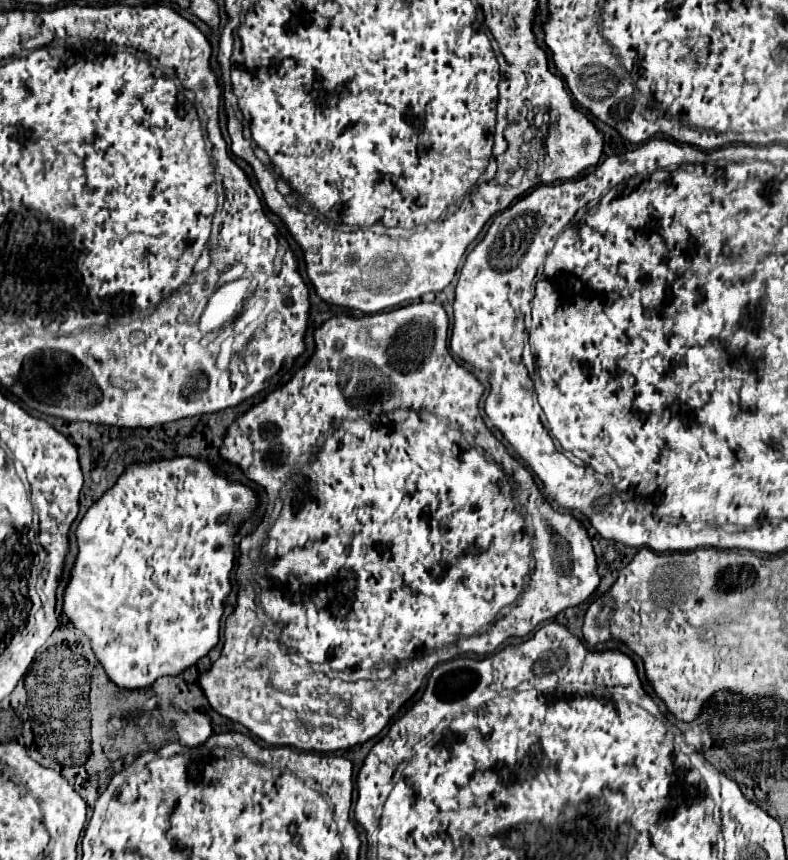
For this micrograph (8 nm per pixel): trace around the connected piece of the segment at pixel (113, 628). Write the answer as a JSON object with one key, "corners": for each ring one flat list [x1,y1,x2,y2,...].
{"corners":[[177,457,177,459,171,459,171,461,165,459,165,461,157,461,157,463,137,463,137,465,131,465,123,473,123,477,119,477,115,487,109,489,87,511,87,515,83,517,83,521,77,527,79,555,77,555,77,561,75,561,75,567,73,567,73,573,71,573,71,581,69,581,67,591,65,591,63,596,62,613,71,619,75,629,81,629,83,633,89,635,93,651,97,653,99,663,105,667,109,679,115,685,127,687,127,689,139,689,139,687,147,687,147,685,155,683,157,677,179,675,189,665,197,663,197,659,207,655,207,651,211,647,217,645,217,641,219,641,219,619,223,615,223,599,229,595,229,571,235,565,233,537,235,537,235,533,237,533,237,529,239,529,239,525,243,521,255,517,255,509,259,507,259,503,261,503,261,499,257,497,257,493,253,489,249,489,249,487,245,487,241,483,227,481,223,475,213,471,213,467,207,461,199,461,199,459,193,459,193,457]]}

